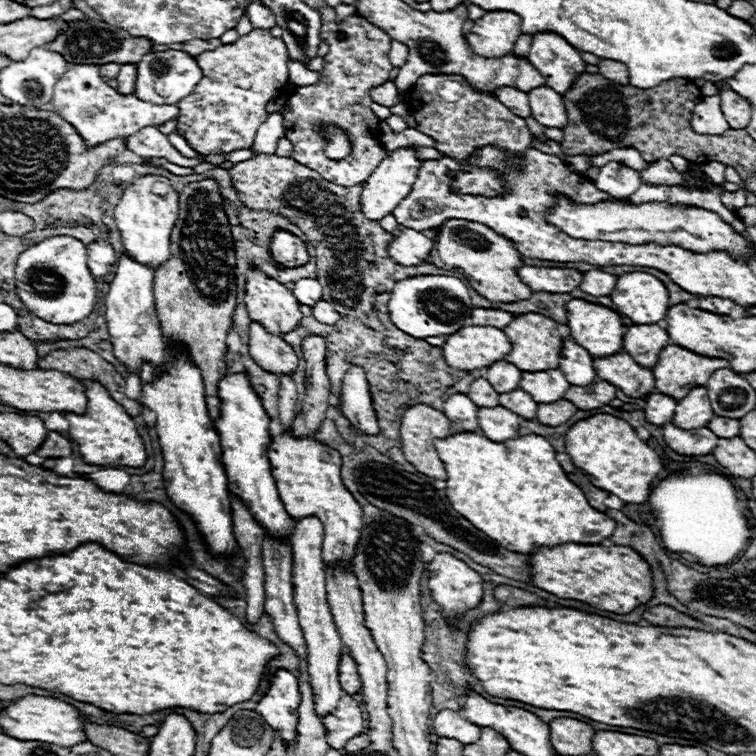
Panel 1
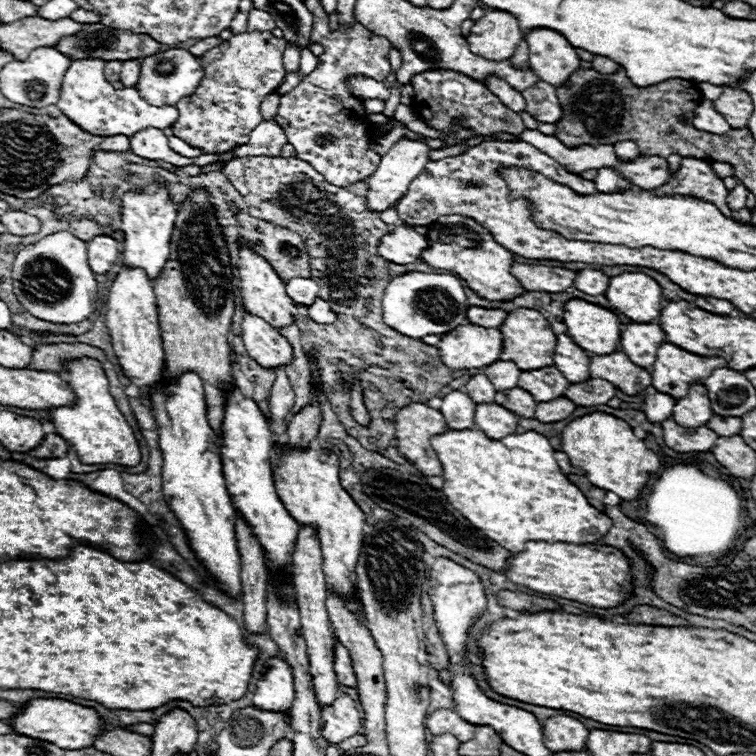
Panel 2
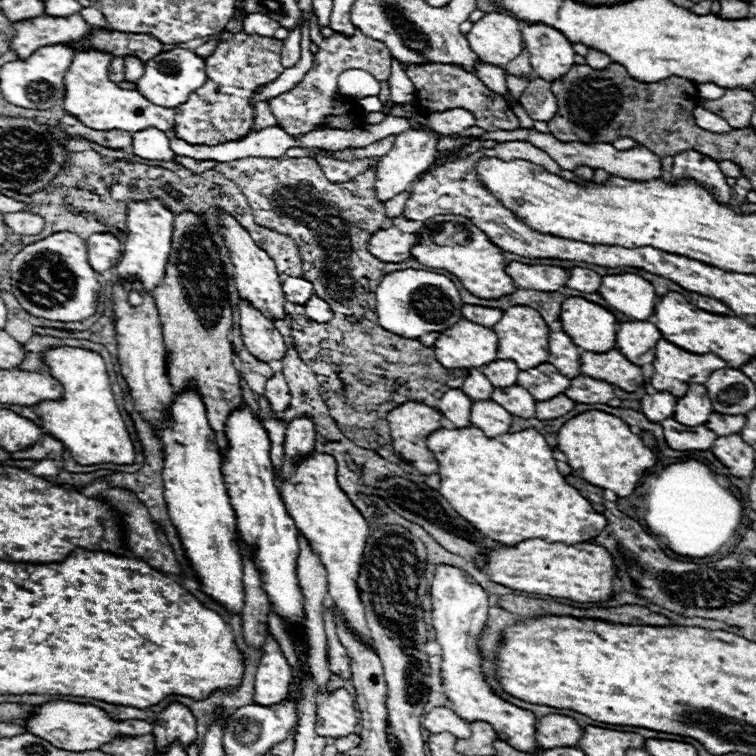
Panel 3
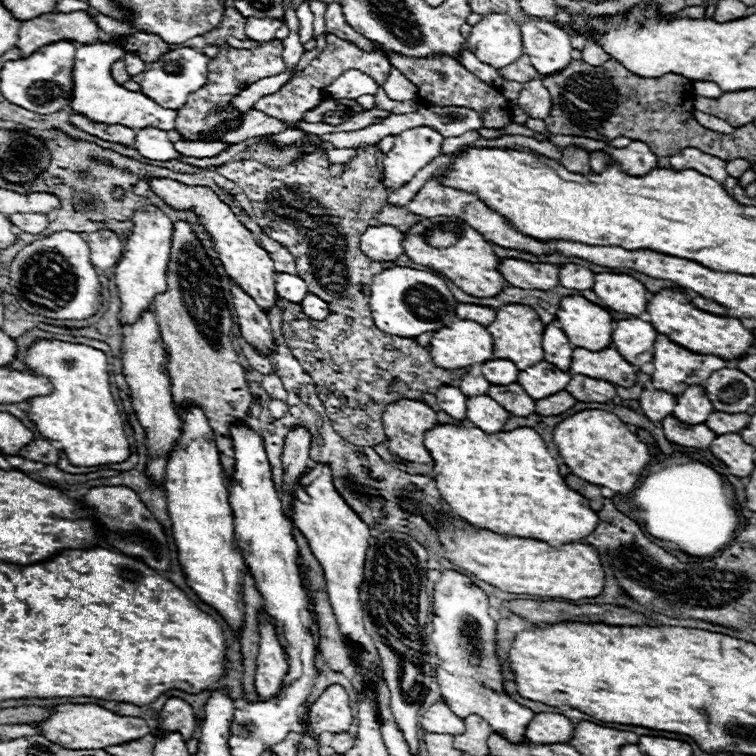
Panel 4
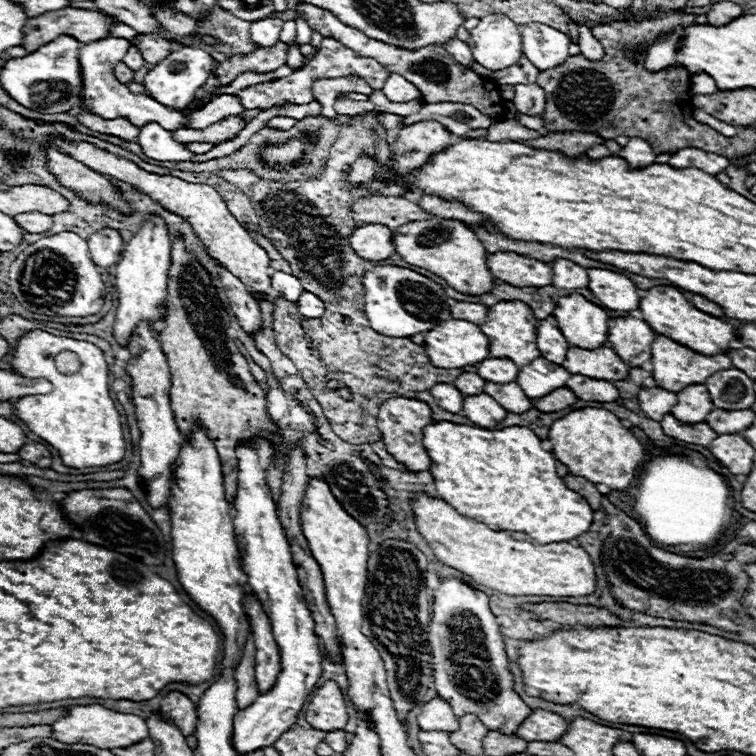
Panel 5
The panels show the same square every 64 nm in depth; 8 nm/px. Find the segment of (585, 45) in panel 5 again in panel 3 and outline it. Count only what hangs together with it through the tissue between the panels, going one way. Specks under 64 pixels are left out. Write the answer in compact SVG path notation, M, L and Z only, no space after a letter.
M590 48L588 56L586 56L586 64L590 68L594 68L594 70L604 70L604 68L608 68L612 64L612 60L610 60L610 56L606 56L606 54Z

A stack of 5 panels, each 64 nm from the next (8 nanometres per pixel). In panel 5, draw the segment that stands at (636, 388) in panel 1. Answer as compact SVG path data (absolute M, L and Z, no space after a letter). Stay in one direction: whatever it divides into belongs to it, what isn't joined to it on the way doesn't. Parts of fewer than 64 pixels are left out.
M606 346L596 348L594 352L586 352L584 348L570 348L562 366L570 374L582 374L602 380L626 380L630 372L630 366L624 364L624 360Z

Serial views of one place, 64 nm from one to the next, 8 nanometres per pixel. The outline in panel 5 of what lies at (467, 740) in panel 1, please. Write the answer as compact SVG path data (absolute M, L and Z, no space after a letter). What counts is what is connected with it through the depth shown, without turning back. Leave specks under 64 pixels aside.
M434 698L420 710L418 726L426 732L432 732L432 730L456 732L458 730L458 716L454 716L450 706L442 698Z

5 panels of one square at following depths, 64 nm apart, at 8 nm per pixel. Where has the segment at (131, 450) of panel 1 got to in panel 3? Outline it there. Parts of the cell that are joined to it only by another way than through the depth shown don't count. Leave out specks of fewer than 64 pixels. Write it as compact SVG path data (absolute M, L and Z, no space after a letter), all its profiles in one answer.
M56 348L44 354L46 370L64 386L64 398L60 402L48 400L38 404L42 430L62 440L72 458L82 466L92 464L132 464L136 458L134 444L114 402L106 364L100 354L82 348Z

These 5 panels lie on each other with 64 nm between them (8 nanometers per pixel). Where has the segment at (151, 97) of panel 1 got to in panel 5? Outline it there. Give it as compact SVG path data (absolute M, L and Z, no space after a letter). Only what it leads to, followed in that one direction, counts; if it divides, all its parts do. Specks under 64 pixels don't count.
M186 46L186 48L172 52L156 66L152 66L150 72L144 76L144 88L146 88L148 96L158 100L162 106L182 110L194 98L196 90L206 84L214 66L216 66L216 60L208 52L204 52L202 48L188 48Z

